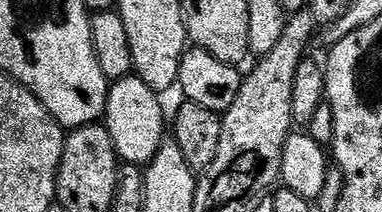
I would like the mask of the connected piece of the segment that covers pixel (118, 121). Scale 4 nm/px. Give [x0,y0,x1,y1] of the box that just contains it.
[104,75,168,166]

